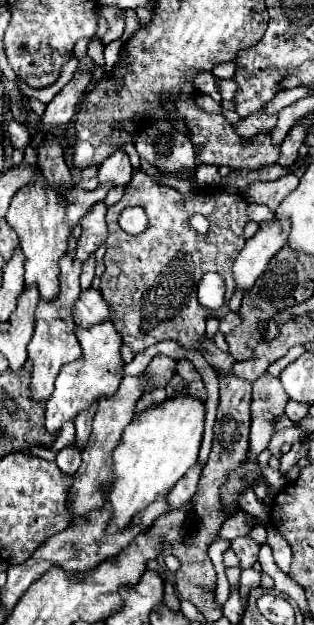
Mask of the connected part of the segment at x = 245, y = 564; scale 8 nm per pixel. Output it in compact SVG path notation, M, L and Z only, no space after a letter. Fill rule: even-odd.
M236 537L230 547L234 549L234 553L240 559L240 569L250 569L258 561L260 545L256 541L252 541L250 537Z

